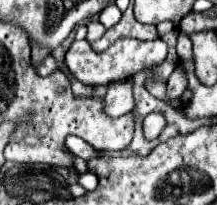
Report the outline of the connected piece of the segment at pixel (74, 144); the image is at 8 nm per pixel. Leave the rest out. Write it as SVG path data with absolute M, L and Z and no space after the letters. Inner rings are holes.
M68 136L66 138L66 146L78 156L78 158L82 158L82 160L96 160L96 158L102 158L102 154L98 152L98 150L94 150L88 142L84 142L82 138L76 138L76 136Z

